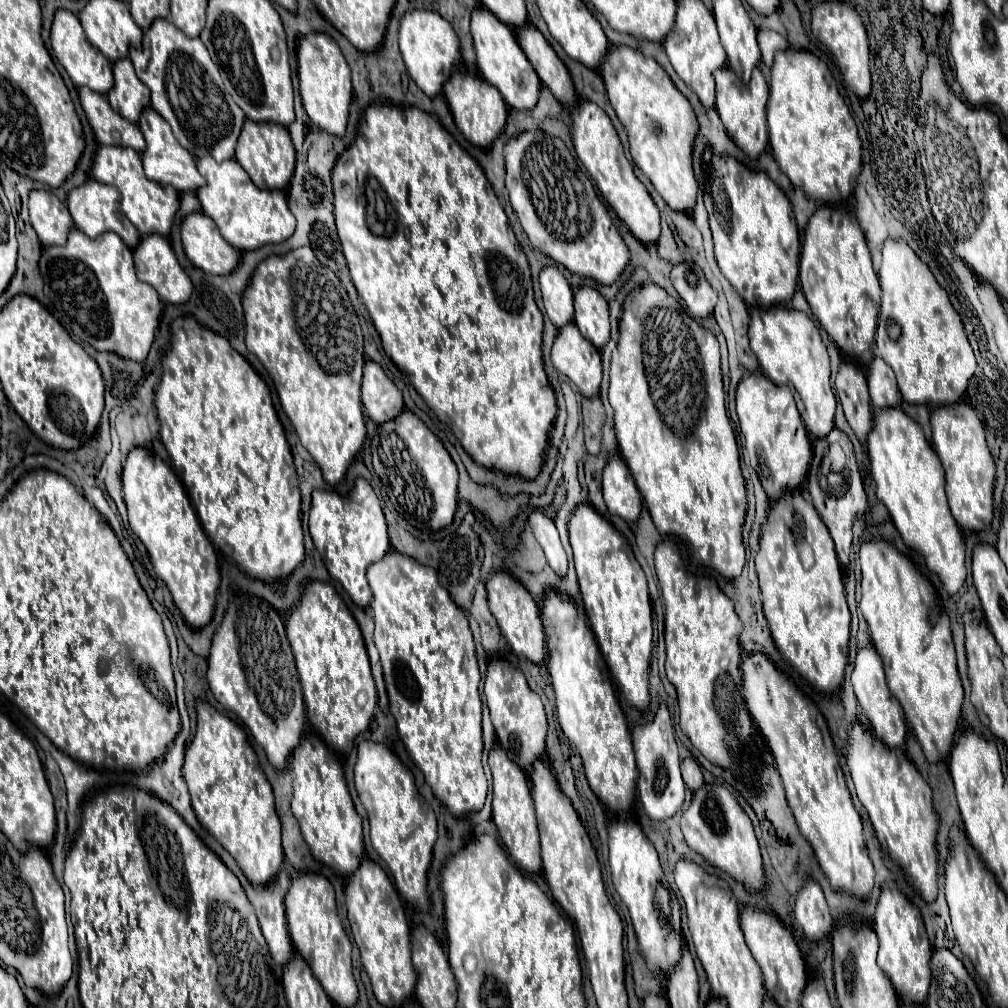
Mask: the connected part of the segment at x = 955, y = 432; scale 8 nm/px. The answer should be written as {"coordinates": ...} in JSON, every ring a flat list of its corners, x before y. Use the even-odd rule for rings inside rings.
{"coordinates":[[955,403,937,407,931,413,933,449,939,455,945,469,945,491,951,513,961,529,983,531,991,527,993,519,993,483,995,463,985,443,985,429,975,411,967,403]]}

